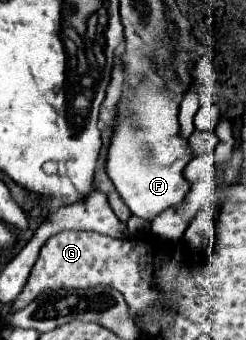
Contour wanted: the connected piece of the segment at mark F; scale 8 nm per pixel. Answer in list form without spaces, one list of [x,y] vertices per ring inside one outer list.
[[[141,79],[137,87],[127,87],[121,95],[117,105],[119,117],[107,147],[105,171],[135,217],[153,221],[165,209],[181,207],[191,191],[191,183],[183,171],[193,159],[193,151],[189,151],[189,143],[181,135],[177,113],[179,103],[153,79]]]

